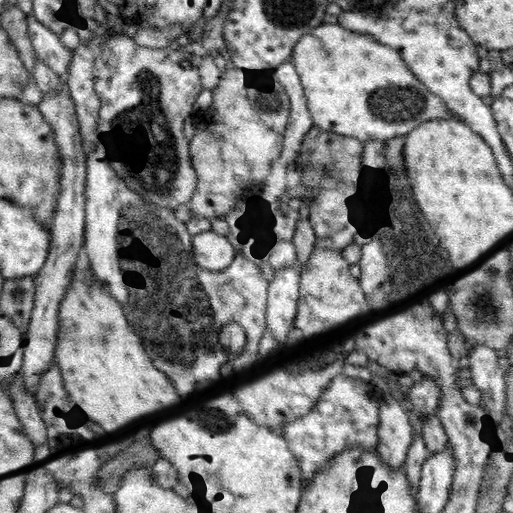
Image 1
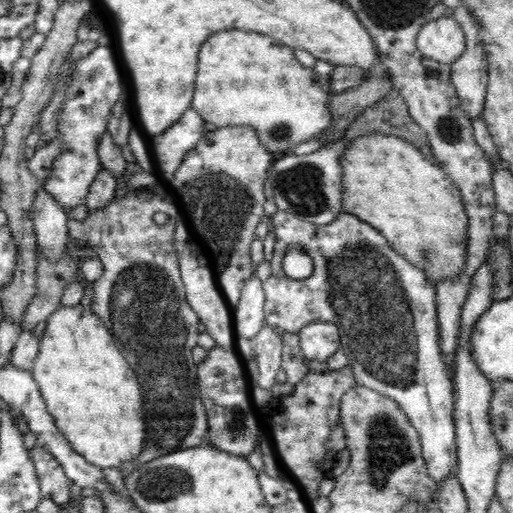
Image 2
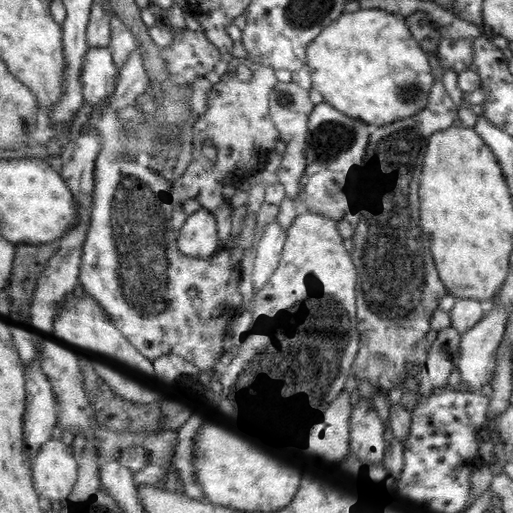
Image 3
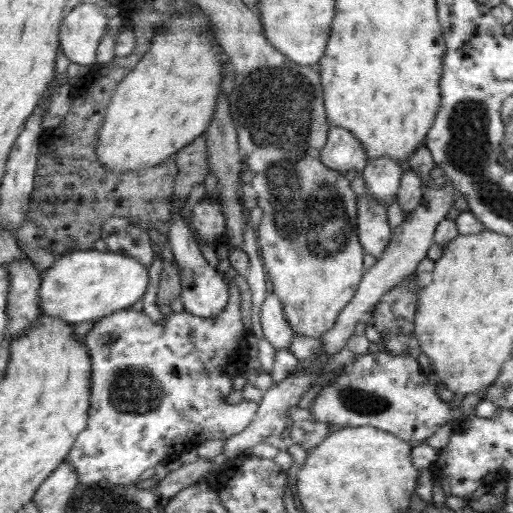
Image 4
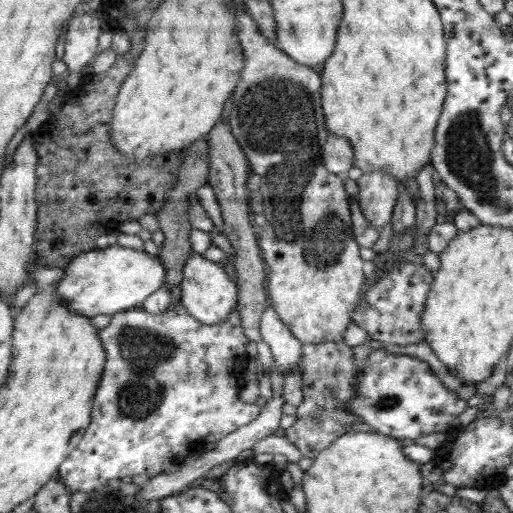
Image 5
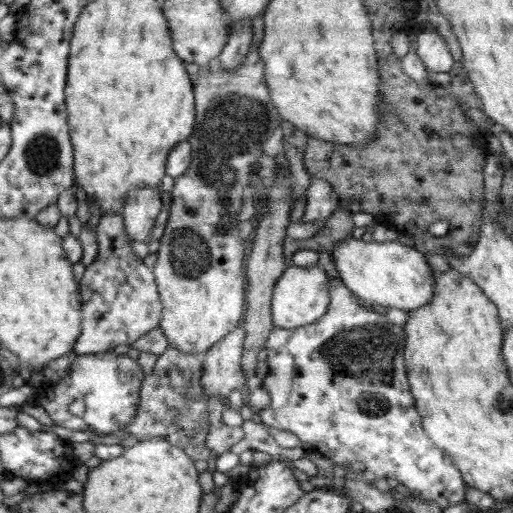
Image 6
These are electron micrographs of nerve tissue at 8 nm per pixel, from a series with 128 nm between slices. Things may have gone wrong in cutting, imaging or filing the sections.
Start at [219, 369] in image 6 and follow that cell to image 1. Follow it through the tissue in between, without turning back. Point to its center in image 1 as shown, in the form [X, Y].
[281, 305]

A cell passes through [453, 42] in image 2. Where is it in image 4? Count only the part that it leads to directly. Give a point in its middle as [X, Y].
[81, 30]

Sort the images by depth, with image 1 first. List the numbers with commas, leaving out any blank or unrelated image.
1, 2, 3, 4, 5, 6

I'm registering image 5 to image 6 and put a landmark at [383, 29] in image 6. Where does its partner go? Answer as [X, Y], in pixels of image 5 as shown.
[129, 29]

